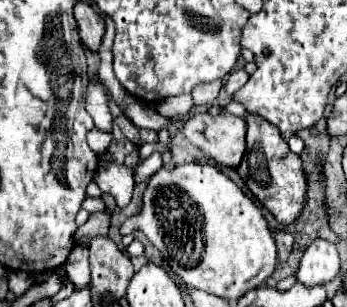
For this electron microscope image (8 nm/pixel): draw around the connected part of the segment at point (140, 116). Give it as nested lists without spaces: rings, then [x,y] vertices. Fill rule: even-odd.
[[[102,16],[106,20],[106,34],[104,34],[104,40],[102,40],[102,48],[100,48],[100,70],[98,70],[98,78],[100,82],[110,90],[114,102],[120,106],[120,110],[124,112],[124,116],[136,126],[136,128],[144,128],[144,130],[154,130],[154,132],[160,132],[162,128],[170,128],[172,120],[160,116],[154,108],[142,104],[140,100],[136,100],[134,96],[130,96],[122,84],[116,80],[114,76],[114,70],[112,70],[112,60],[114,60],[114,54],[112,54],[112,44],[114,44],[114,20],[110,16]]]

